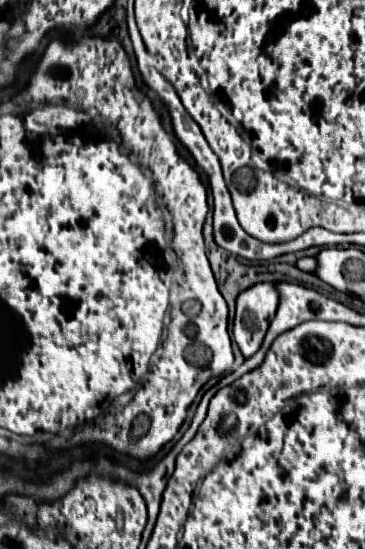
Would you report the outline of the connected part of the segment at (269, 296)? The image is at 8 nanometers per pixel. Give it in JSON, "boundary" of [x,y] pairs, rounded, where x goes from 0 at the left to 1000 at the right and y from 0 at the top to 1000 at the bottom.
{"boundary":[[[699,515],[649,541],[649,574],[638,588],[638,617],[660,643],[688,650],[732,607],[764,556],[764,530],[753,515]]]}

